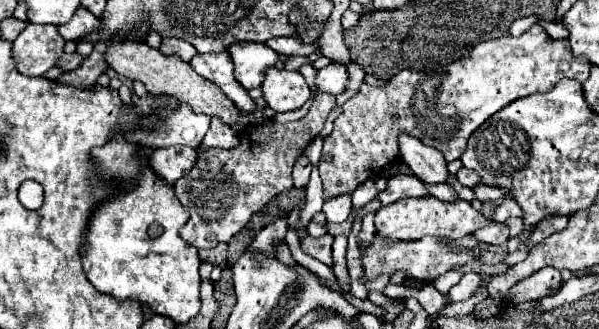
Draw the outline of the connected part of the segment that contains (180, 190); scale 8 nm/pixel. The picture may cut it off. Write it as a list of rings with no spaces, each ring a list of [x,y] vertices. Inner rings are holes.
[[[314,94],[314,102],[308,110],[308,114],[302,120],[288,122],[288,124],[278,124],[274,120],[262,120],[260,124],[248,126],[240,134],[240,146],[232,150],[222,150],[222,148],[208,148],[194,164],[194,168],[180,178],[174,184],[176,198],[182,202],[182,206],[190,212],[190,220],[186,226],[180,230],[180,236],[184,236],[184,242],[196,246],[196,248],[214,248],[220,242],[228,242],[236,232],[240,232],[252,214],[262,212],[262,208],[280,192],[286,192],[292,188],[292,168],[294,162],[304,154],[306,146],[320,134],[324,128],[324,120],[328,112],[336,106],[336,98],[332,94]]]

